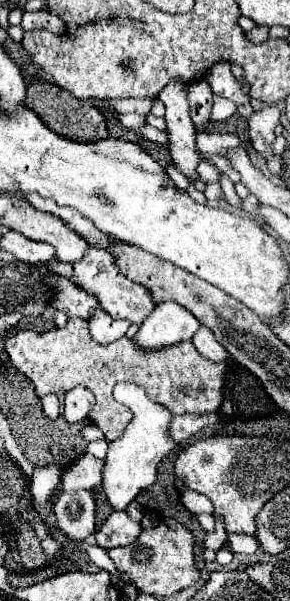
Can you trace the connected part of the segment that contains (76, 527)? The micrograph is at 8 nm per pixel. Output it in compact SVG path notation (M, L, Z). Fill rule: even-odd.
M74 490L62 492L56 500L56 516L60 518L60 528L72 540L84 540L96 530L96 500L94 490Z

